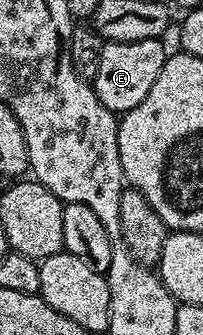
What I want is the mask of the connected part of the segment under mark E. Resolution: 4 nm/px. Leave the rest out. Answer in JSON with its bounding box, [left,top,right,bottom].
[91,37,167,116]

